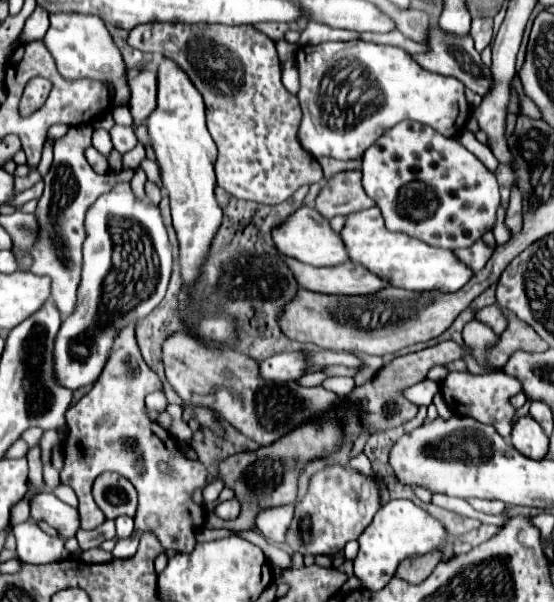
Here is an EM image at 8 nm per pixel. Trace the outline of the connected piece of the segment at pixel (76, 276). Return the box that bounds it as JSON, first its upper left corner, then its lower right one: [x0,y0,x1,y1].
[29,126,117,318]

